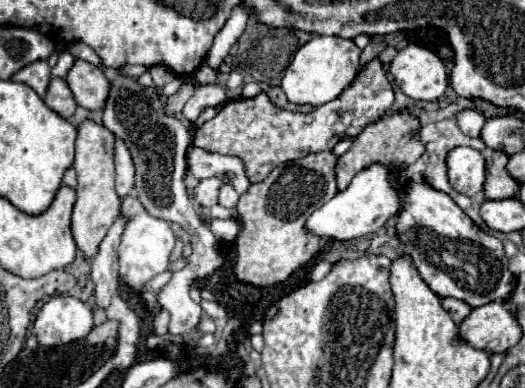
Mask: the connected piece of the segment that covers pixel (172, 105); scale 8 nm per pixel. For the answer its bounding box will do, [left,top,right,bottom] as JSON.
[166,83,194,115]

